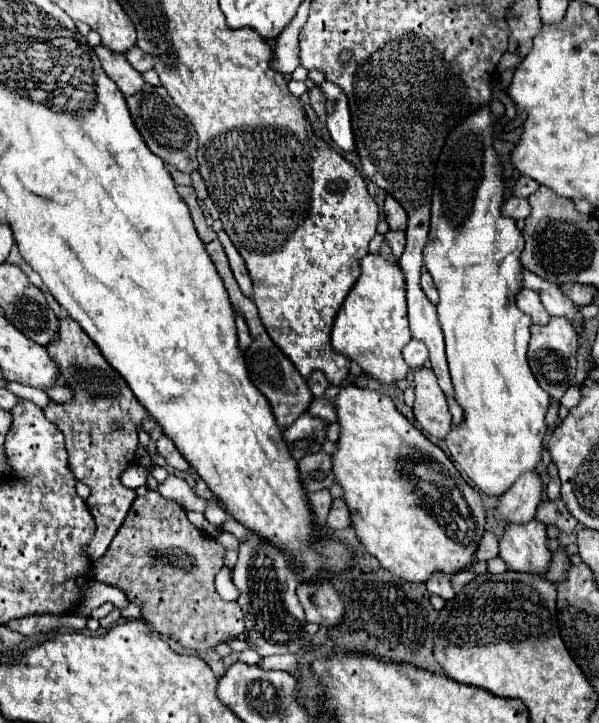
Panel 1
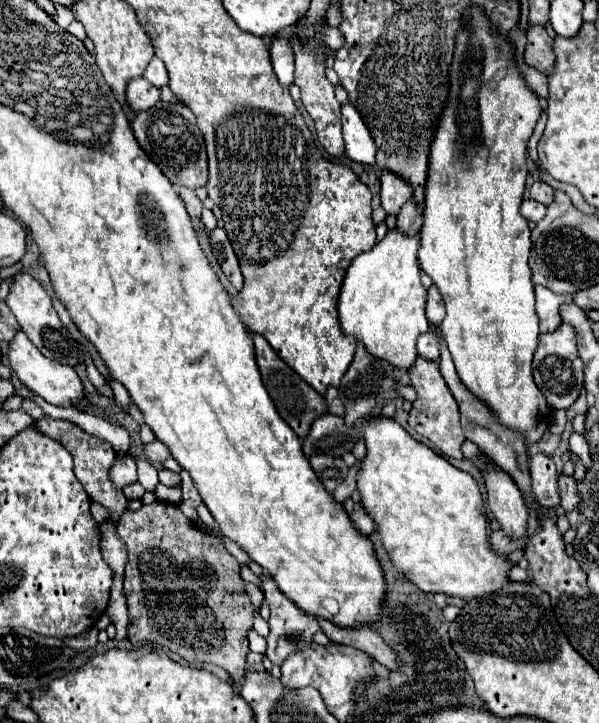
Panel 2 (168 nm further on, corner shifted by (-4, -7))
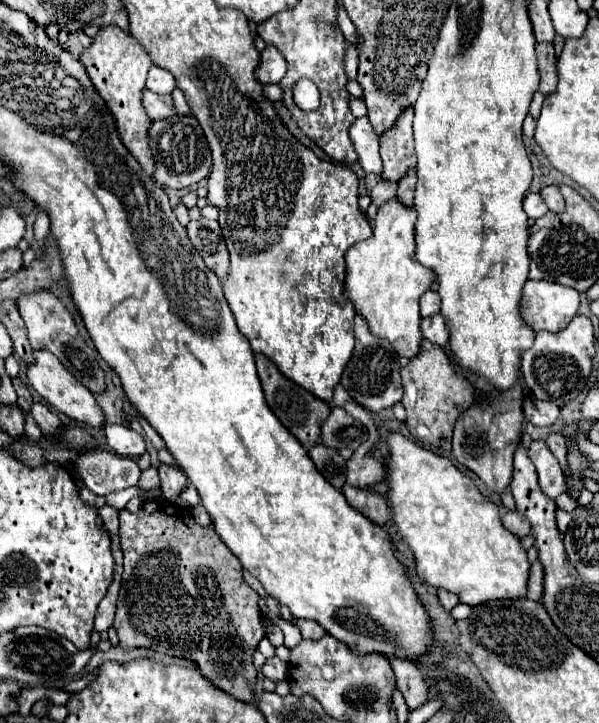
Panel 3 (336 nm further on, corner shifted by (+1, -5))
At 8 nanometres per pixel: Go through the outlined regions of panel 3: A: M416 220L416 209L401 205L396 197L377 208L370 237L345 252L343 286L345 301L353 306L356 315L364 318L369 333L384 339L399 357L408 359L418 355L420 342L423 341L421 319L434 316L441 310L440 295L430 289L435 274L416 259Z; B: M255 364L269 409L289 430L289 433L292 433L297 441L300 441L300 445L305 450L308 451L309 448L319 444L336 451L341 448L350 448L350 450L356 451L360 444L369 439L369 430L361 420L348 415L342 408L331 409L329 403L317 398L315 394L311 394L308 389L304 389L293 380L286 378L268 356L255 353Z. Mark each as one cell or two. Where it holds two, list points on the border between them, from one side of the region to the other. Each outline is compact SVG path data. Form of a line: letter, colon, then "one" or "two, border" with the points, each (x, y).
A: two, border (429, 289), (418, 299), (417, 312), (421, 318)
B: two, border (331, 409), (321, 422), (318, 443)

